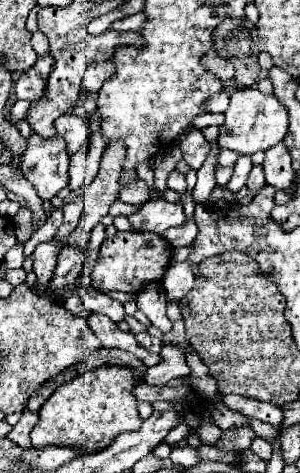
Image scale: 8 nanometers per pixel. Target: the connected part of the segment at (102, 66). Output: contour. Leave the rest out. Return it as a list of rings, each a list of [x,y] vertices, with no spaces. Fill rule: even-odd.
[[[102,61],[102,63],[94,63],[86,69],[84,73],[84,87],[90,93],[98,93],[100,87],[104,85],[104,81],[108,81],[112,75],[116,73],[114,63],[112,61]]]

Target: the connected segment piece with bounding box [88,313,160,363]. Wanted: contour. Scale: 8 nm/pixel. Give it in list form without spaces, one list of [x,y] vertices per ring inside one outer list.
[[[92,313],[88,319],[88,327],[94,331],[94,335],[102,341],[102,347],[114,347],[114,349],[124,349],[134,353],[136,357],[140,357],[144,363],[152,363],[152,361],[160,361],[160,355],[148,353],[146,349],[138,347],[136,339],[132,333],[124,333],[116,327],[114,321],[110,321],[106,315],[98,315]]]

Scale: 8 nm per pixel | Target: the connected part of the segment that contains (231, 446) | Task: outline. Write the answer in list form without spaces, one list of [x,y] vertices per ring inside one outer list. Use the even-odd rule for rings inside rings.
[[[250,425],[244,427],[232,427],[222,431],[220,441],[224,441],[224,451],[232,451],[232,453],[242,453],[246,449],[250,449],[252,439],[254,439],[254,431]]]

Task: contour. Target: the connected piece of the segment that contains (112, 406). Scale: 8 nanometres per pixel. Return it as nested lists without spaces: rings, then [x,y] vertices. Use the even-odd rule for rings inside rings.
[[[100,367],[60,385],[38,411],[40,421],[30,433],[32,447],[44,449],[48,445],[58,445],[94,453],[106,449],[124,431],[138,431],[142,419],[132,389],[134,375],[126,367]]]

